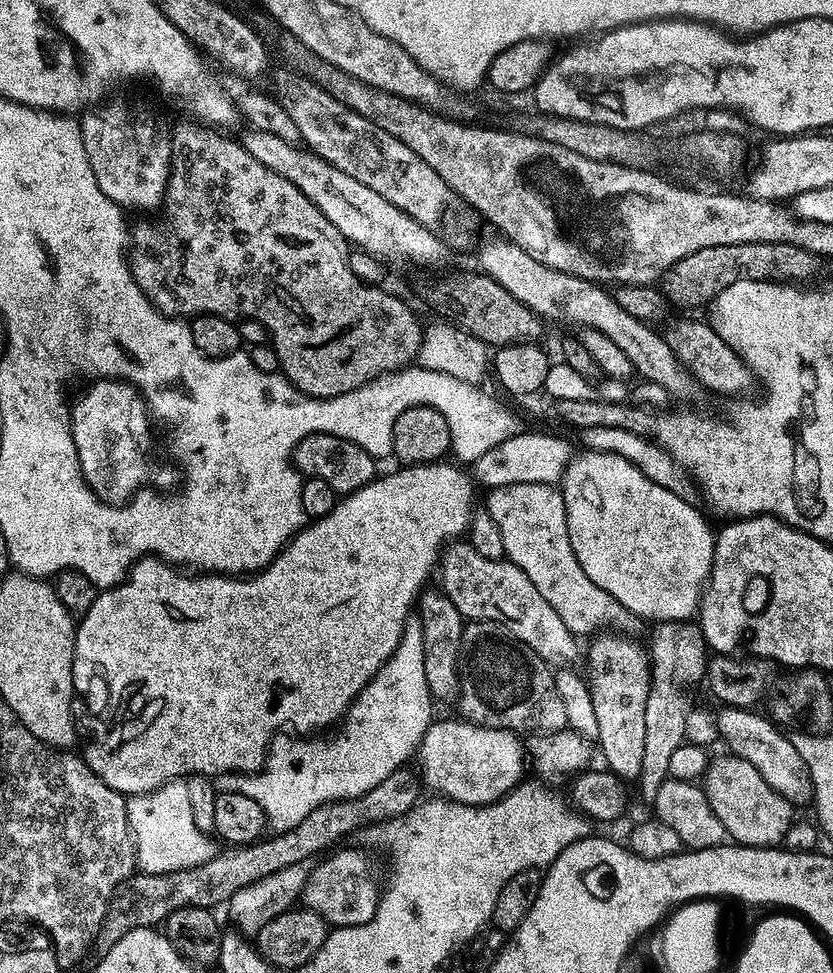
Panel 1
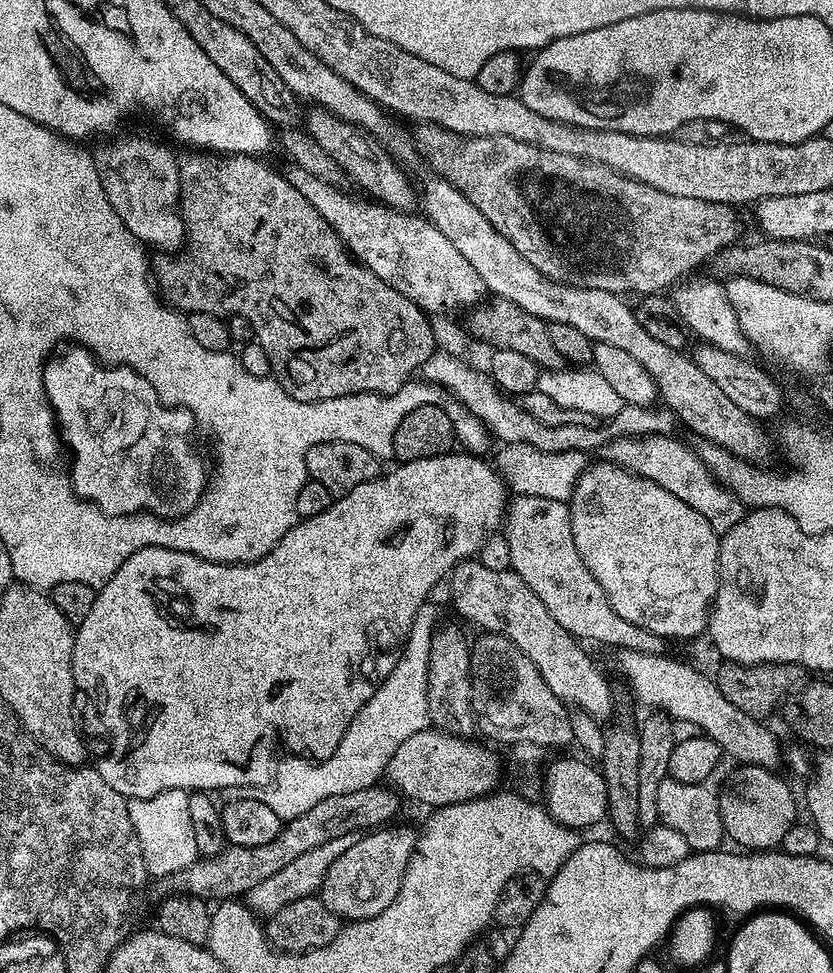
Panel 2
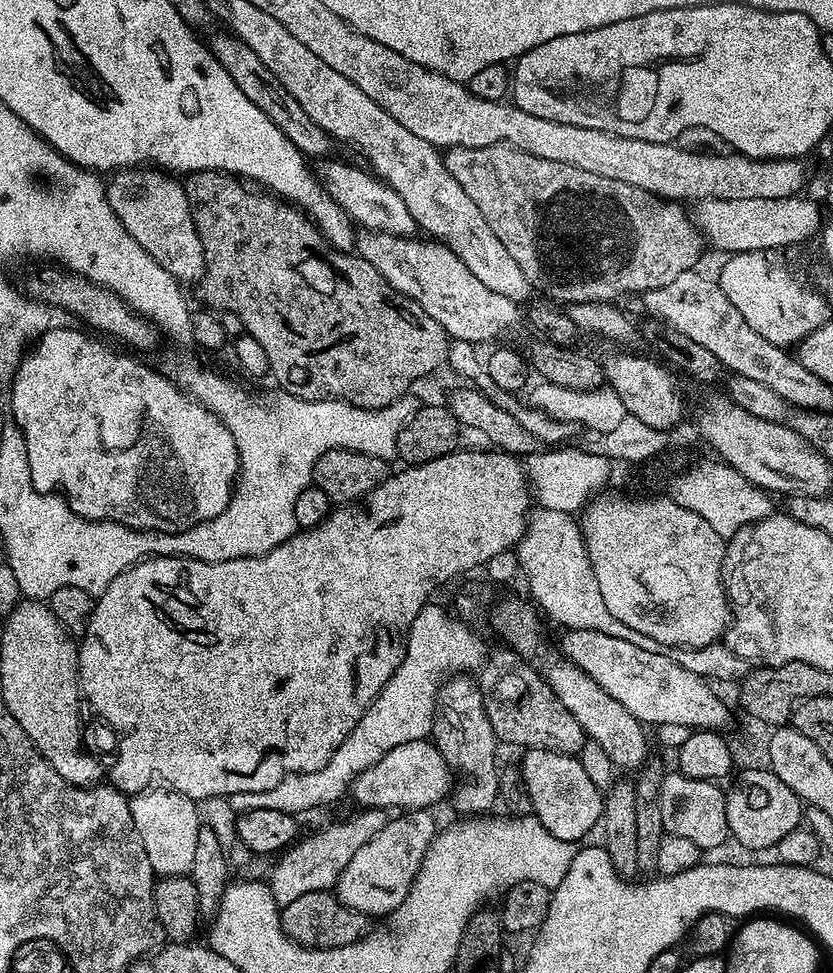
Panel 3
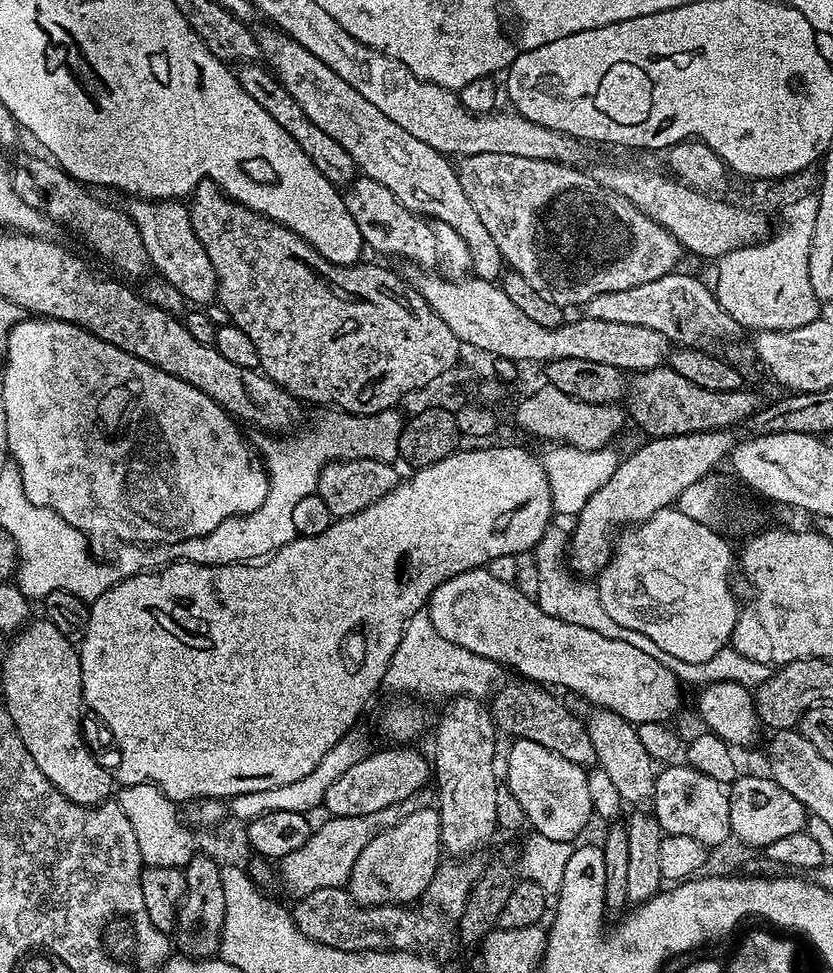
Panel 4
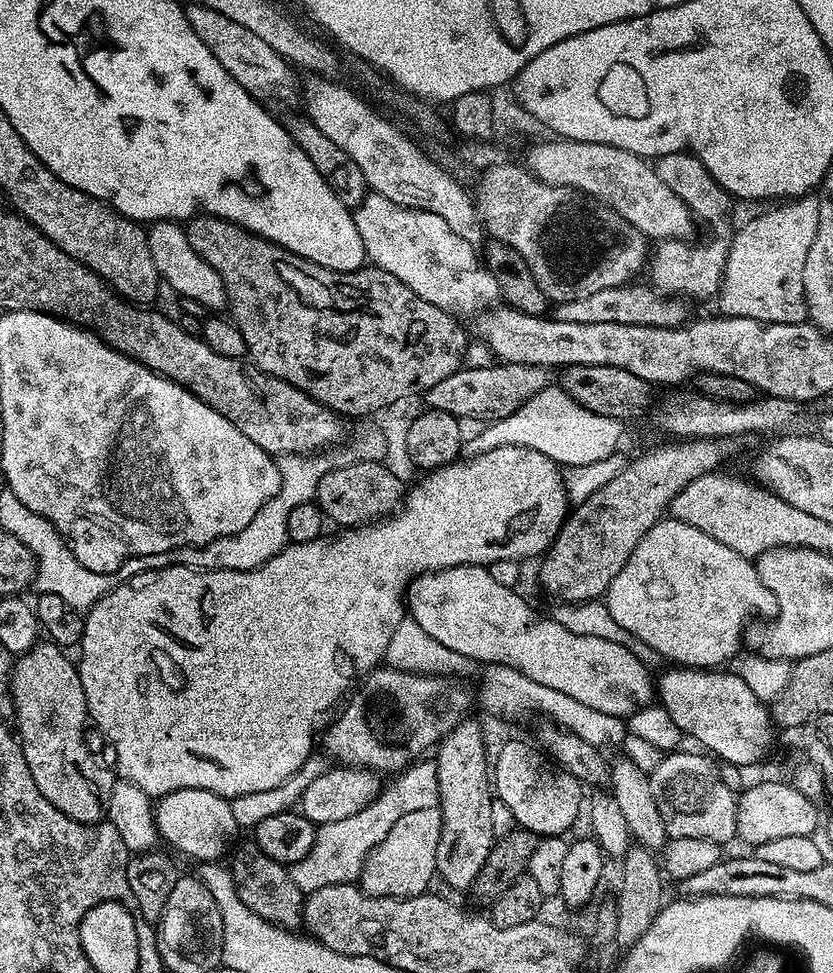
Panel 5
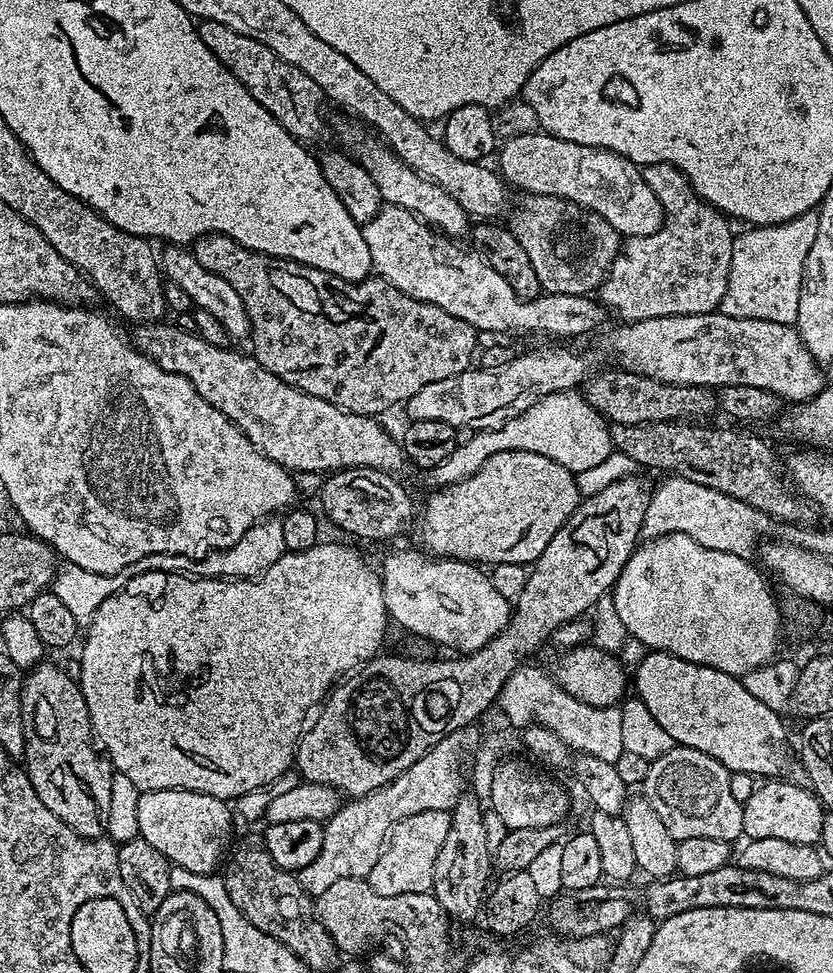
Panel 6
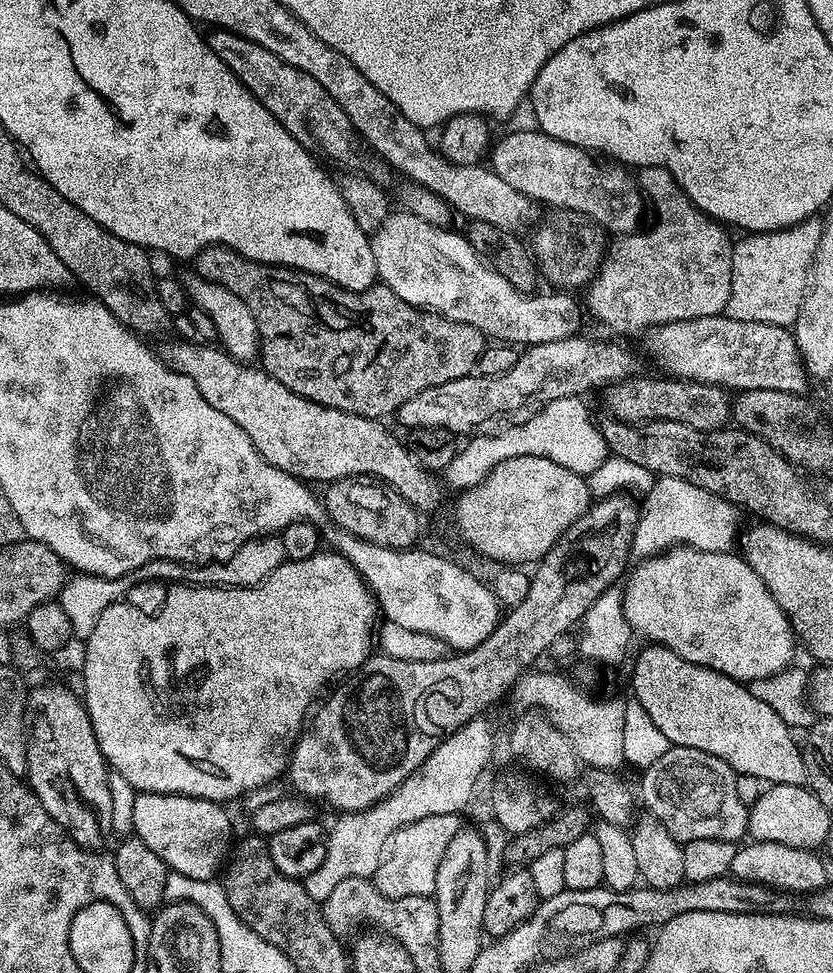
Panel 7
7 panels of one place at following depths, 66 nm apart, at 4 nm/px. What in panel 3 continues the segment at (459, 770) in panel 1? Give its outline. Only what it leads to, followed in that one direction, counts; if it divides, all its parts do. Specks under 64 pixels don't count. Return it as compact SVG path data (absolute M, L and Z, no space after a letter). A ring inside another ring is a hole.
M428 738L408 740L394 746L374 766L356 773L350 785L350 796L360 803L361 809L383 808L385 810L428 810L440 799L447 797L454 788L453 769Z

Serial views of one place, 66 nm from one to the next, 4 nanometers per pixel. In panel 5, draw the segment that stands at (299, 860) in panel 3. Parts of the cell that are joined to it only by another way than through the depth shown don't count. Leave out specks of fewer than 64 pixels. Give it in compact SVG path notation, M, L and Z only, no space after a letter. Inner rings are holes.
M424 758L413 762L395 777L392 785L385 787L379 796L375 796L368 805L350 818L341 818L338 822L319 825L316 829L314 846L310 846L310 854L297 864L291 865L290 873L298 890L307 894L314 890L322 890L322 886L350 884L359 881L360 871L374 846L390 834L394 822L403 818L413 810L435 808L440 802L440 786L435 763Z

